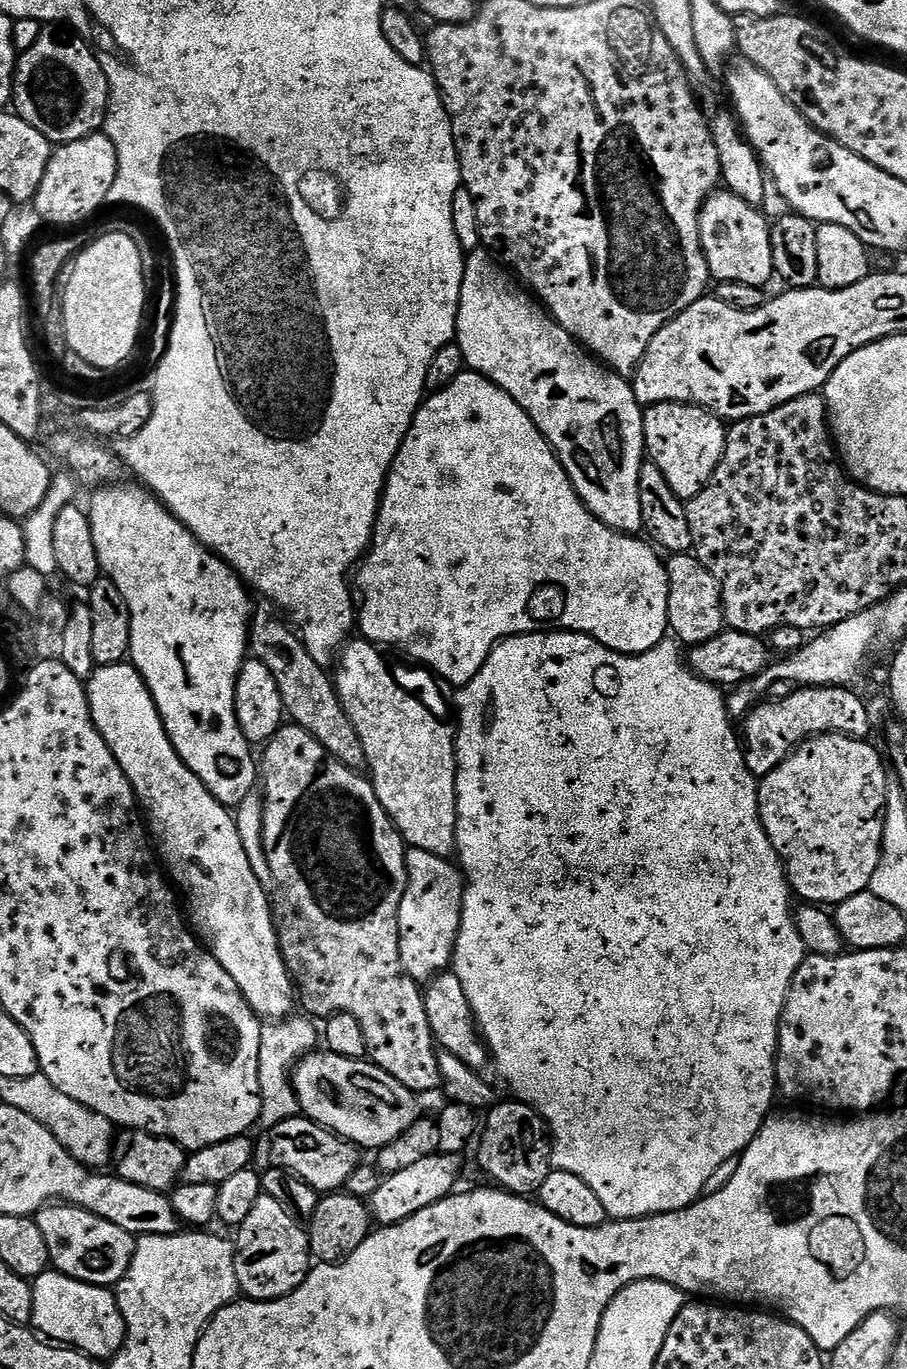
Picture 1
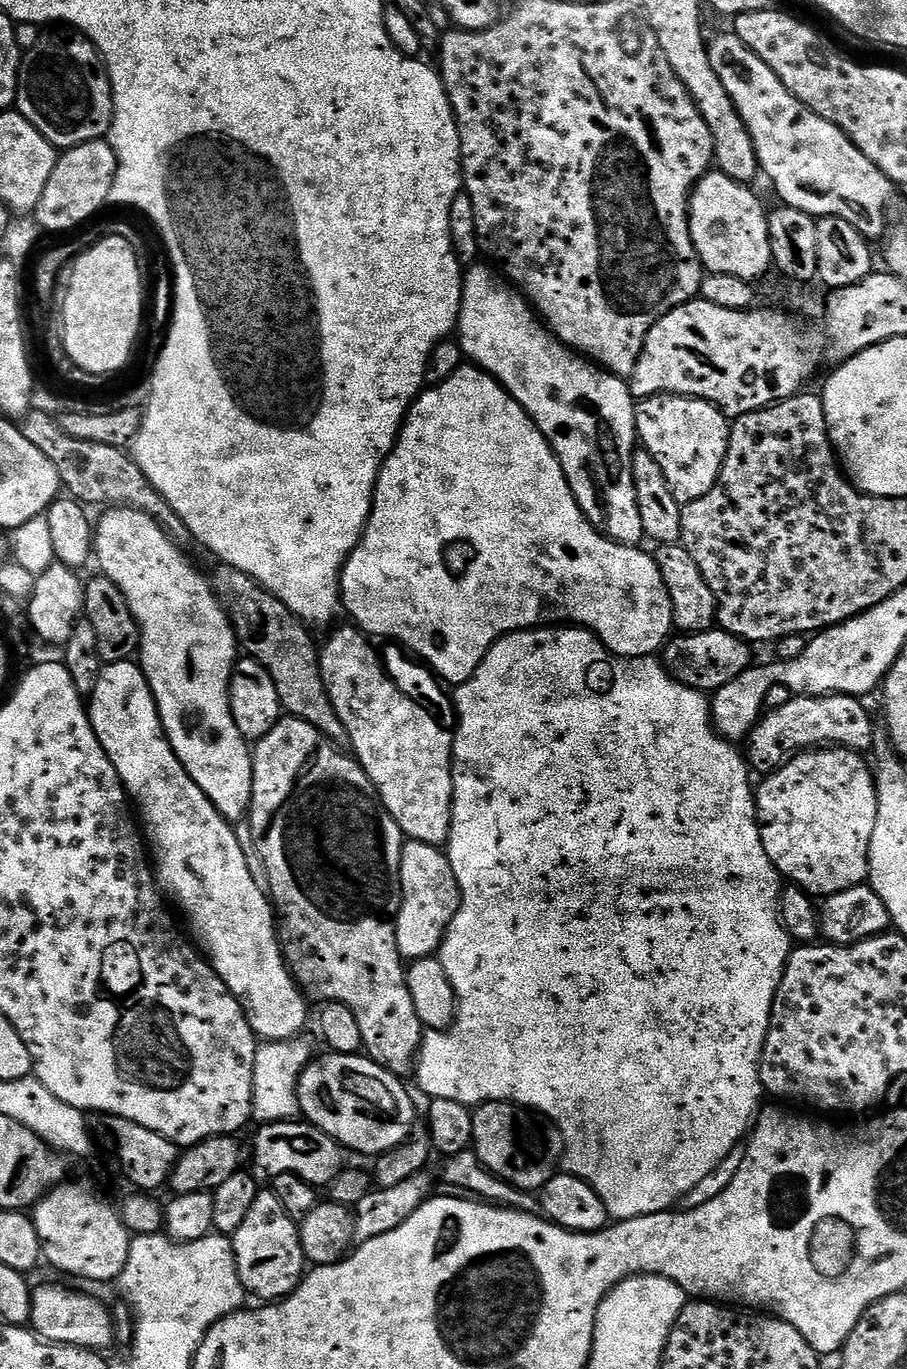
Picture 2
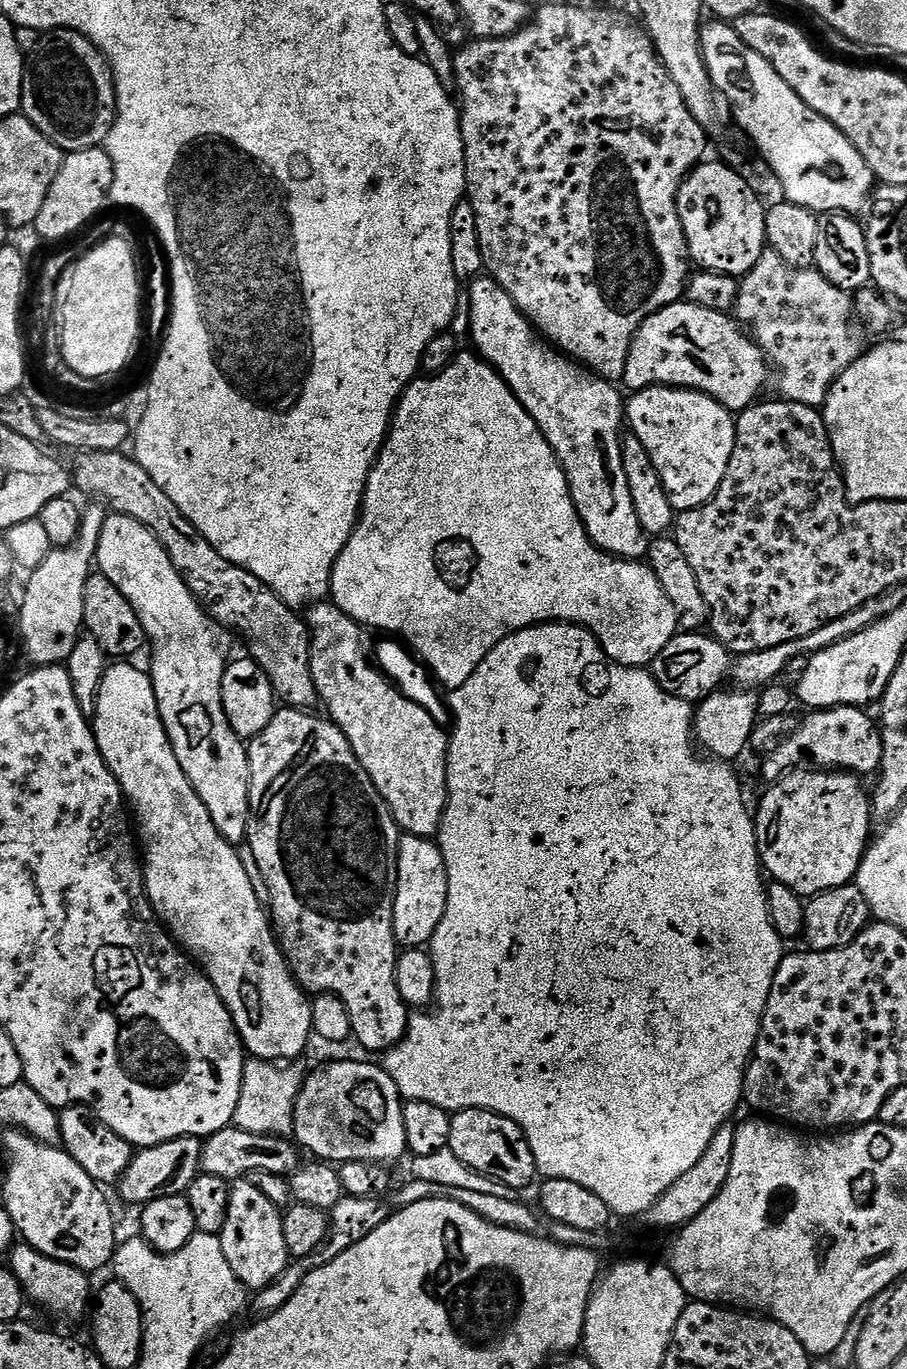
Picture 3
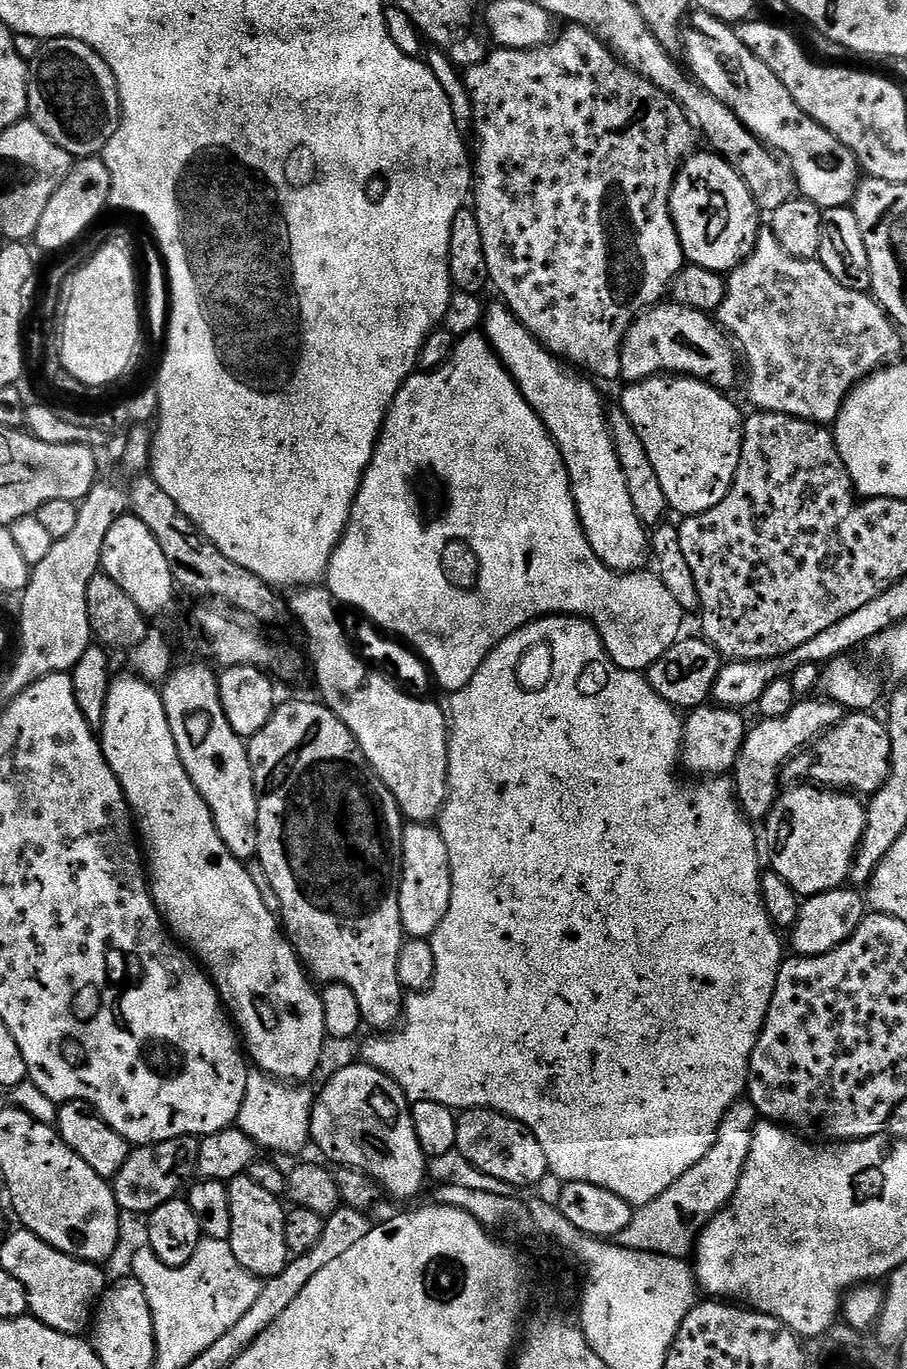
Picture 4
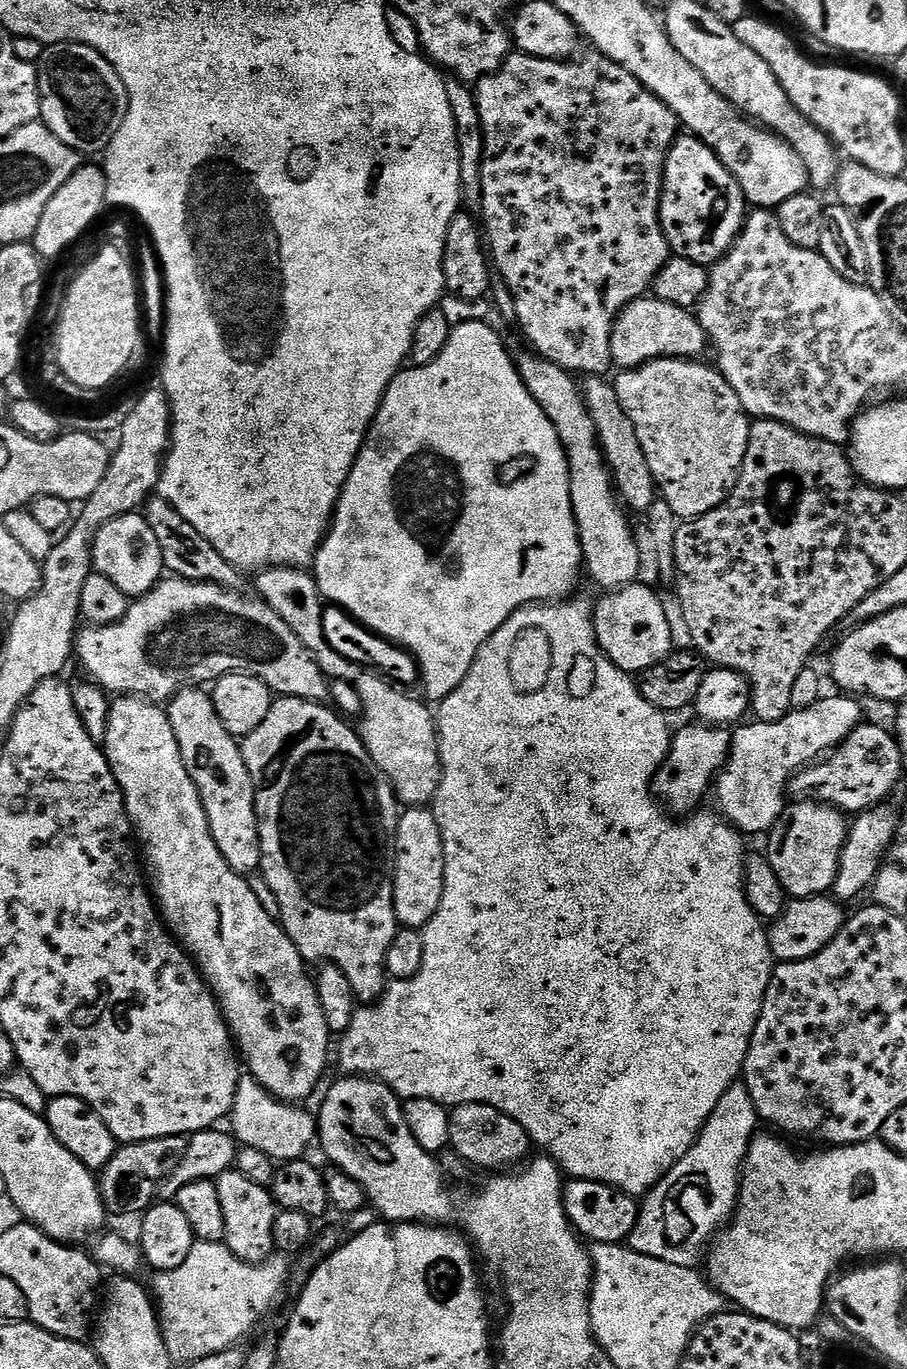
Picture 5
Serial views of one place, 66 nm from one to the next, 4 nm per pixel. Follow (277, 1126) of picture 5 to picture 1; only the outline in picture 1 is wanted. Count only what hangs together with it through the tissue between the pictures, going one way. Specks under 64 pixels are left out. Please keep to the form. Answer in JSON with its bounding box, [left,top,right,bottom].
[258,1014,318,1130]

